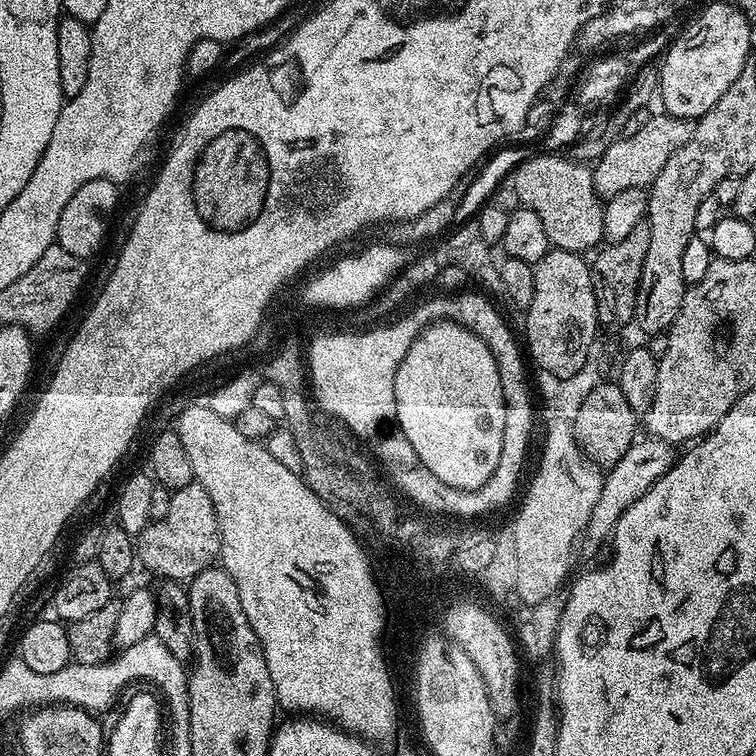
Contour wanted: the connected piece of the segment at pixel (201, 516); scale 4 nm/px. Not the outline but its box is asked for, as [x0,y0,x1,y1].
[138,482,220,582]

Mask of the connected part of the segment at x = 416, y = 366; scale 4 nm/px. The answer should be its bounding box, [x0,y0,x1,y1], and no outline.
[394,320,504,492]

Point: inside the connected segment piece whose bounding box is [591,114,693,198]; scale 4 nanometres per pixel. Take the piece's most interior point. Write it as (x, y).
(633, 160)

